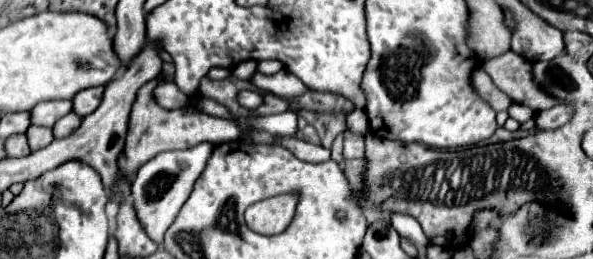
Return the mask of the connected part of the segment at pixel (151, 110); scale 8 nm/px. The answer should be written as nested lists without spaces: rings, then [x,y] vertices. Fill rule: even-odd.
[[[150,81],[148,85],[144,85],[138,95],[136,101],[132,105],[132,113],[130,113],[130,121],[128,121],[128,135],[126,135],[126,145],[122,155],[118,157],[118,171],[122,177],[130,177],[136,175],[136,171],[150,161],[152,157],[156,157],[162,151],[172,151],[172,149],[186,149],[186,147],[194,147],[196,143],[202,141],[212,141],[214,145],[220,143],[228,143],[228,141],[240,141],[248,135],[248,131],[234,119],[222,119],[222,117],[212,117],[206,115],[194,107],[184,107],[184,109],[174,109],[174,111],[166,111],[160,105],[156,105],[154,97],[152,97],[152,89],[154,89],[156,81]]]

